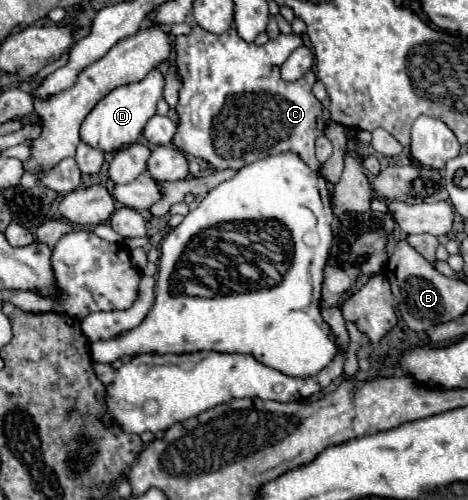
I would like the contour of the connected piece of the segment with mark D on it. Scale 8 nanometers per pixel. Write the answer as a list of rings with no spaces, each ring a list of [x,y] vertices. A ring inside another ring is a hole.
[[[151,70],[141,82],[119,86],[111,90],[83,120],[81,140],[93,148],[99,148],[105,154],[117,152],[133,144],[141,136],[147,120],[155,114],[157,100],[163,96],[163,84],[165,84],[163,74],[159,70]]]

